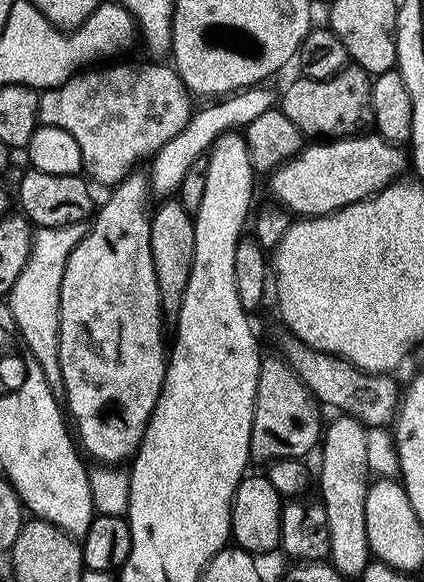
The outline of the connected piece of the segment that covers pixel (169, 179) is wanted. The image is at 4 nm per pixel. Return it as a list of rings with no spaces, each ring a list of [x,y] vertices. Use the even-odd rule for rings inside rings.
[[[259,84],[251,86],[245,90],[239,90],[221,100],[214,100],[211,106],[206,106],[203,110],[195,109],[190,116],[190,123],[182,129],[164,148],[160,148],[149,163],[148,186],[154,190],[158,196],[173,195],[182,186],[184,176],[188,176],[188,168],[192,168],[192,160],[203,157],[213,146],[214,142],[227,132],[235,128],[245,128],[260,116],[260,112],[271,109],[276,102],[276,94],[270,90],[265,90],[265,85]]]

